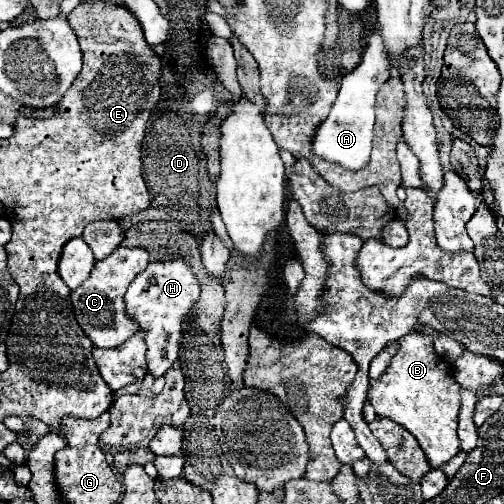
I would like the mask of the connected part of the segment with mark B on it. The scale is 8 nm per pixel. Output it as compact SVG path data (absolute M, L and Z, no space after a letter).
M410 333L398 341L398 351L388 369L378 379L370 379L368 403L376 415L388 417L408 429L418 439L432 467L438 469L460 451L460 439L456 435L460 385L452 375L452 365L434 353L430 335Z

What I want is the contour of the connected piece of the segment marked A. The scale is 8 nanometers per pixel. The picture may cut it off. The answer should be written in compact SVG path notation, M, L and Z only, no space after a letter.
M374 29L368 47L362 55L360 65L350 71L344 77L342 89L338 93L336 103L332 105L332 111L328 119L316 129L316 137L312 141L312 151L328 161L336 161L346 169L358 171L362 169L370 159L372 149L372 127L374 127L374 103L378 89L390 79L392 71L388 71L388 55L384 55L384 43Z

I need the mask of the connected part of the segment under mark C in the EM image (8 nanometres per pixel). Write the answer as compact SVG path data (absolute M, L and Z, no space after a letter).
M118 247L106 259L96 261L90 277L78 289L72 291L70 299L72 299L76 321L80 323L80 327L84 329L84 333L92 339L96 347L104 347L104 349L120 347L128 337L132 337L138 331L136 323L132 323L132 319L128 319L126 315L124 291L128 289L132 279L140 271L144 271L144 267L148 267L148 263L150 261L148 261L146 249Z

